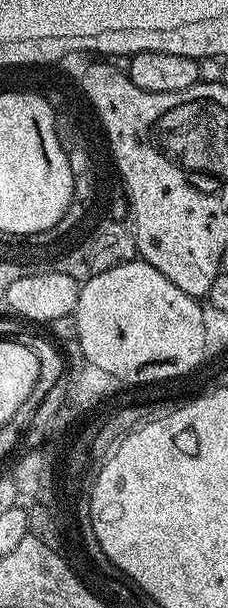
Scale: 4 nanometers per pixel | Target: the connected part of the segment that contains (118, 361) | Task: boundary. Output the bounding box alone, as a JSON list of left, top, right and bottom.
[75,259,206,384]

